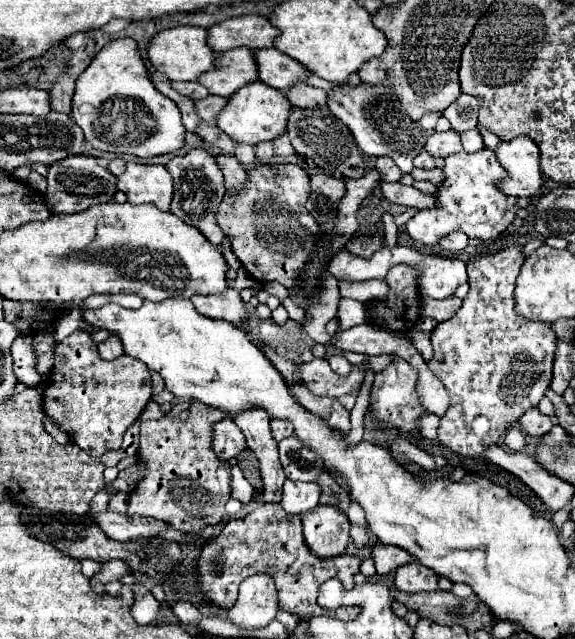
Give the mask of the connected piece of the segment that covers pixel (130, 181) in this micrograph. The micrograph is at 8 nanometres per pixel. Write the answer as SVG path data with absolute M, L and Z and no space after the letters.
M129 162L117 178L117 188L127 194L131 204L155 204L159 210L169 210L173 180L165 166Z

